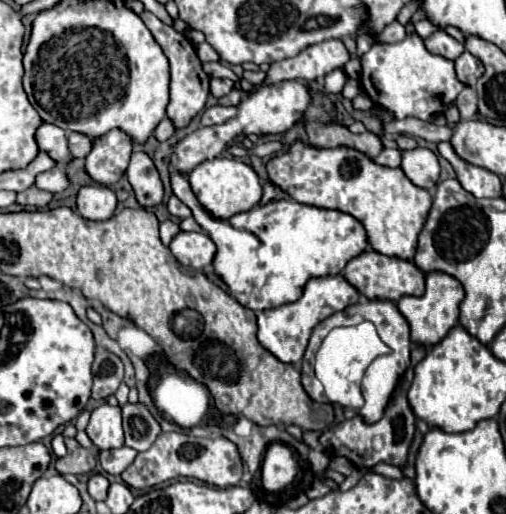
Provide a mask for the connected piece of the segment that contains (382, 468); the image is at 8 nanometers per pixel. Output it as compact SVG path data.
M378 463L378 465L376 465L376 467L372 467L370 471L378 473L378 475L384 475L384 477L392 477L392 479L402 479L402 477L404 477L404 475L402 475L402 471L400 471L398 467L388 465L388 463Z

